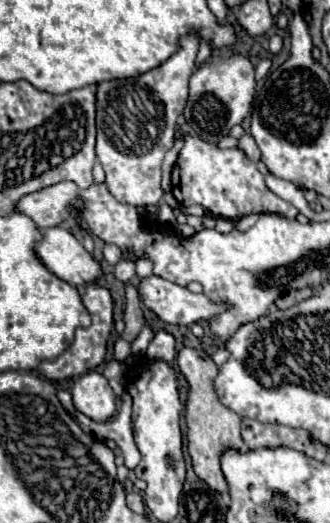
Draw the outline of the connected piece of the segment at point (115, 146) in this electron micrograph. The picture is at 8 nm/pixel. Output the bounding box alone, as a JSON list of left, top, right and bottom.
[96,36,200,206]

